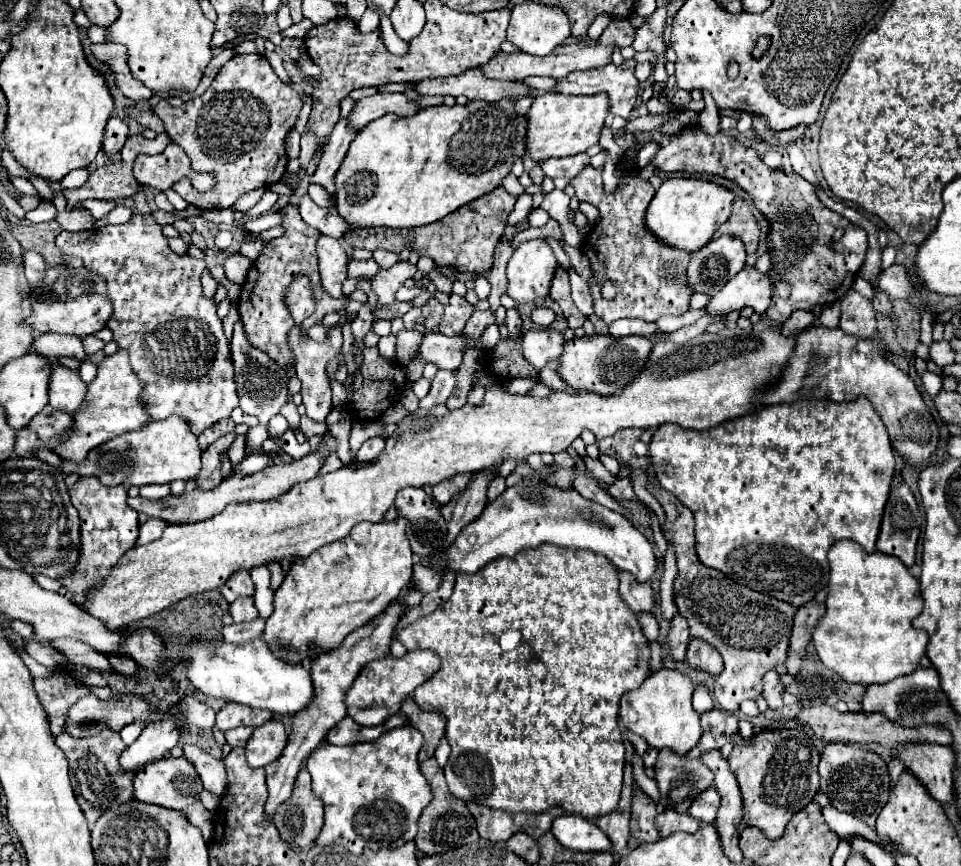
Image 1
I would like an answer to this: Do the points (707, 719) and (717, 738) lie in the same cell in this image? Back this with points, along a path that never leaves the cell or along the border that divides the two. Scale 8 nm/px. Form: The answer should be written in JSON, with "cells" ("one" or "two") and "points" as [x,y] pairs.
{"cells":"one","points":[[719,728]]}

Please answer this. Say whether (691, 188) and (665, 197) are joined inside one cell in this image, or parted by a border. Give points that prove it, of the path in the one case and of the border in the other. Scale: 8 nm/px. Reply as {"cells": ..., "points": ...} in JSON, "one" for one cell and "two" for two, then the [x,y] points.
{"cells":"one","points":[[677,187]]}

